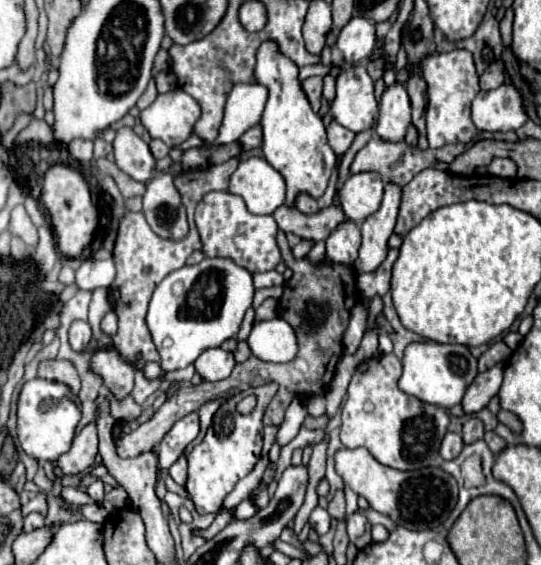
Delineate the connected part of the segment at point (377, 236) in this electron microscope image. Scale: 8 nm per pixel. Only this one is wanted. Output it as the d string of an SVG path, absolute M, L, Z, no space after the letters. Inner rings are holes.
M393 183L385 187L385 195L381 201L381 207L377 213L367 217L363 221L363 243L359 249L359 259L355 261L355 271L357 273L371 273L375 271L387 257L387 241L393 235L395 221L397 221L397 211L401 203L401 189Z

